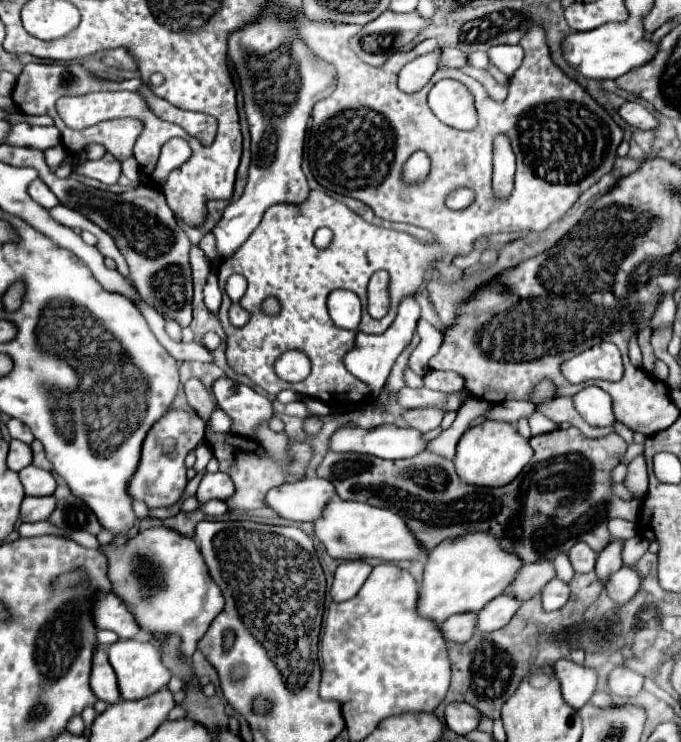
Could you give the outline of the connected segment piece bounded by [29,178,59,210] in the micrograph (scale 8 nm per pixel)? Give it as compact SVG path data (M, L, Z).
M39 178L33 180L33 184L29 186L29 196L33 196L33 200L37 204L41 204L43 208L47 208L47 210L51 210L51 208L55 208L59 204L57 196Z

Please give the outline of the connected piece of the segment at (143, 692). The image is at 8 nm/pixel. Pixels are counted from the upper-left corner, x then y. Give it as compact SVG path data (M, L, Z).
M117 640L115 644L109 646L109 662L117 674L117 684L119 684L119 692L123 700L141 700L147 698L159 690L163 690L169 684L171 672L165 668L165 664L161 662L161 656L157 652L157 648L153 648L149 642L145 640Z

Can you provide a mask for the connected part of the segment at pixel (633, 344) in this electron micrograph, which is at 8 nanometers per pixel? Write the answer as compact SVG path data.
M636 336L632 337L629 341L628 355L633 365L642 367L642 354Z

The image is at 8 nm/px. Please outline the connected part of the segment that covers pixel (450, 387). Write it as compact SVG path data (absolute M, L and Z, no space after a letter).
M427 370L423 376L423 384L429 390L439 390L439 392L457 392L461 390L463 378L457 372L439 372L439 370Z

